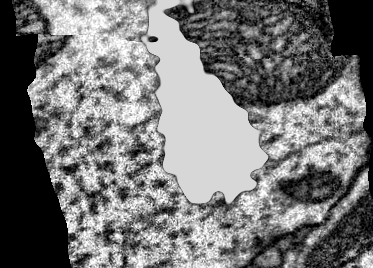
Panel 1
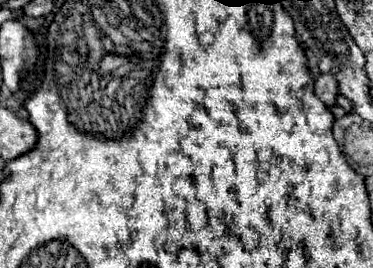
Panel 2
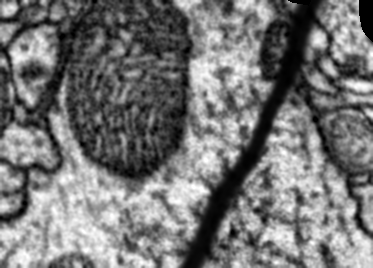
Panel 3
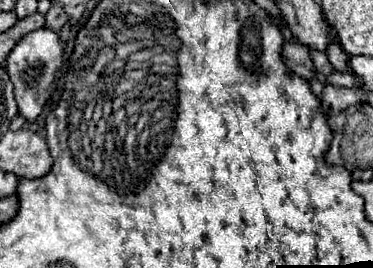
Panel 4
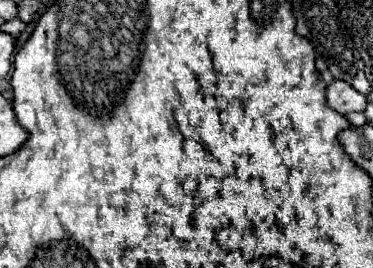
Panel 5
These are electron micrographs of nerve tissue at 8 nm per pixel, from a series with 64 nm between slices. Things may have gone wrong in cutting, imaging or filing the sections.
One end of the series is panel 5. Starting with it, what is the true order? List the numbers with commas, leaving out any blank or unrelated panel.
5, 2, 1, 3, 4

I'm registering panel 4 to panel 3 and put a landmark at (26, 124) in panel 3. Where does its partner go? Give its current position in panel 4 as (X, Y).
(21, 128)

